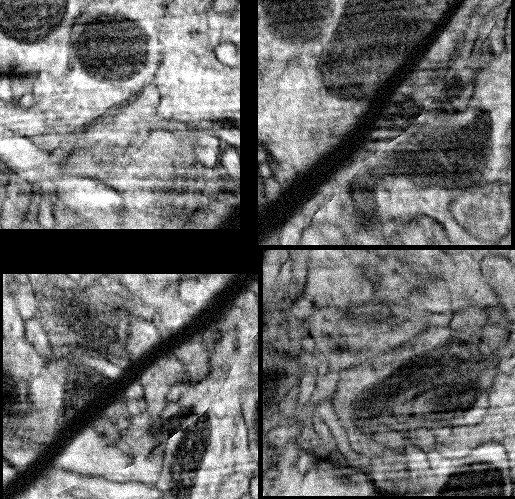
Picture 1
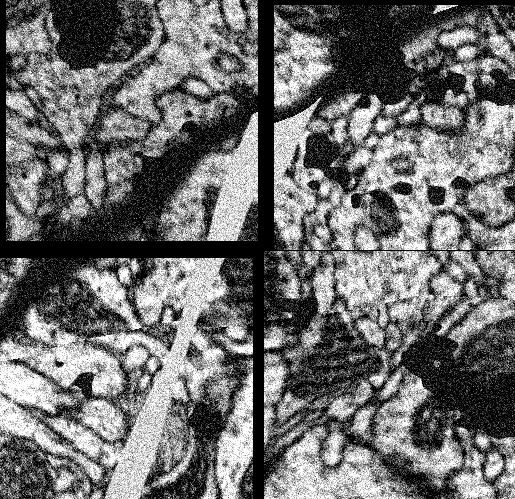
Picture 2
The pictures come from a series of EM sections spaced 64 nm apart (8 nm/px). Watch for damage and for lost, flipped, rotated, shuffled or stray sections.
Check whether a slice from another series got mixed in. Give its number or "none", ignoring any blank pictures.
none

